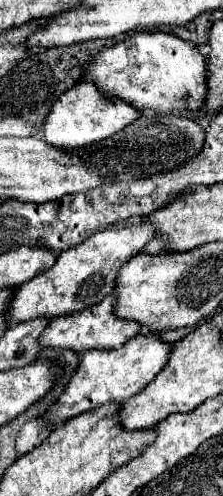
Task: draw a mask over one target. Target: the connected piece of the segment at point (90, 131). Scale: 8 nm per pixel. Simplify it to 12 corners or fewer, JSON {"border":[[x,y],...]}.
{"border":[[79,81],[45,119],[55,147],[97,143],[139,117],[119,97]]}

